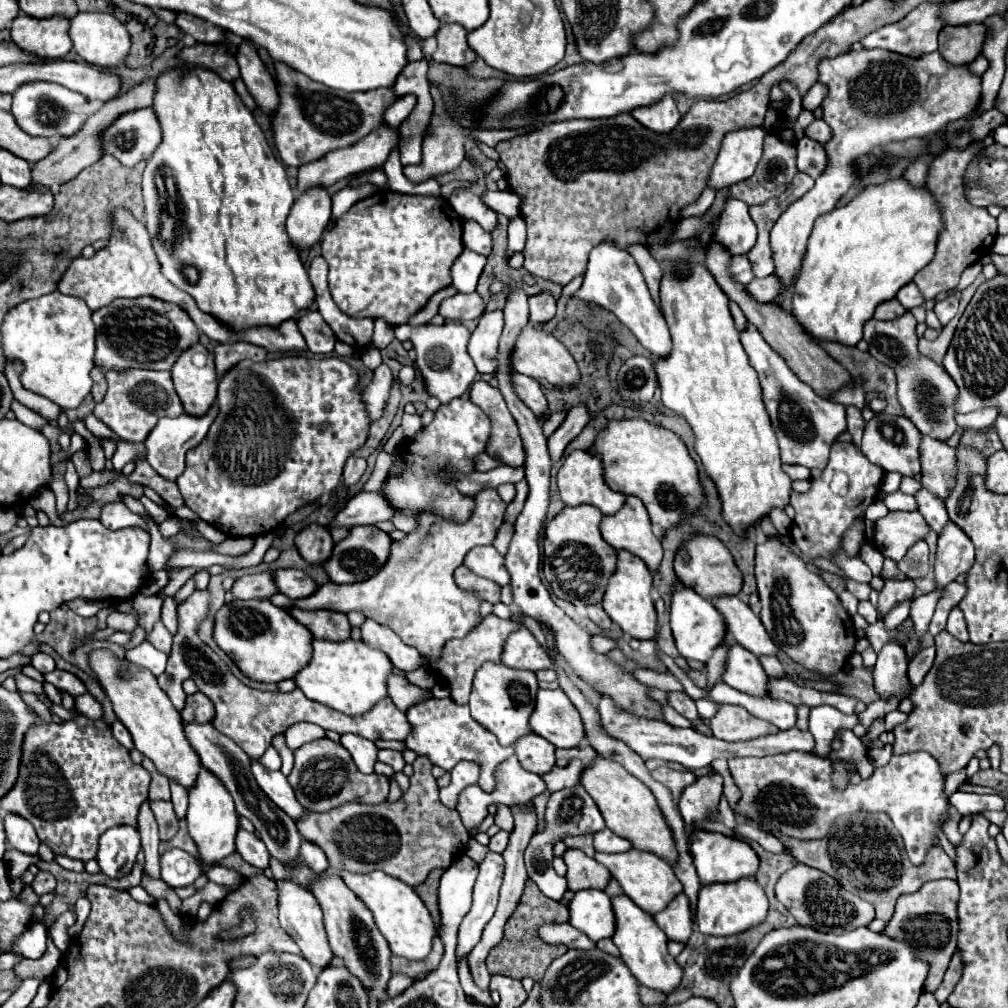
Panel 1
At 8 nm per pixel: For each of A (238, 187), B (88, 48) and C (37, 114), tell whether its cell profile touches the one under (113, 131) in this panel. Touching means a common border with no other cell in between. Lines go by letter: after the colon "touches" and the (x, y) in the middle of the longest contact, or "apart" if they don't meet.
A: touches (161, 132)
B: apart
C: apart

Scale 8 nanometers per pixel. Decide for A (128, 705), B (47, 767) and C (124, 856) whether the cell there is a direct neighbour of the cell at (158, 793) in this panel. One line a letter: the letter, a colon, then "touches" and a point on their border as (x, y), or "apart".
A: touches (156, 768)
B: touches (149, 781)
C: apart

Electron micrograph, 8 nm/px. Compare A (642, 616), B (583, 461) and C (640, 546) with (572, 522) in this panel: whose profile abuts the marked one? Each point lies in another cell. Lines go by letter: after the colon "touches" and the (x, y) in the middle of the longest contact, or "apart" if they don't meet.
A: touches (610, 576)
B: touches (589, 504)
C: touches (602, 535)

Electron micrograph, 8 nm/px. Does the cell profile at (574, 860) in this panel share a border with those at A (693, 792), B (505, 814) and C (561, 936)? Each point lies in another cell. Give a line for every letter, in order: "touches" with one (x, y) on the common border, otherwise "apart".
A: apart
B: apart
C: apart

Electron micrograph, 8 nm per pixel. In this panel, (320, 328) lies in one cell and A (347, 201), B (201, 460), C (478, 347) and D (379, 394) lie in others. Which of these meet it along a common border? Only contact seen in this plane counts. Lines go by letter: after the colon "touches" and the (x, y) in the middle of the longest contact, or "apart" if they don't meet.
A: apart
B: touches (321, 355)
C: apart
D: apart

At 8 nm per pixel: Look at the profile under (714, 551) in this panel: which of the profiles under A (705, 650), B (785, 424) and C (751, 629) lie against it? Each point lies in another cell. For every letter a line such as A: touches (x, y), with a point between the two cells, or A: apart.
A: touches (692, 589)
B: apart
C: touches (723, 595)

